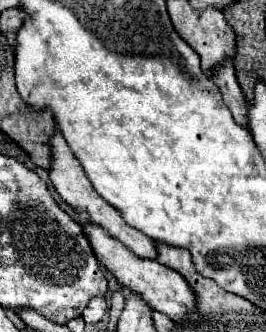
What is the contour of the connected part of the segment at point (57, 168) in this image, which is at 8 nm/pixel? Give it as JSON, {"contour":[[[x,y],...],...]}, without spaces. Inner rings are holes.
{"contour":[[[55,129],[55,133],[49,137],[49,145],[51,145],[51,167],[49,167],[49,177],[51,177],[51,181],[53,181],[55,189],[57,189],[57,193],[61,195],[61,199],[63,199],[69,207],[73,207],[75,211],[79,211],[79,215],[83,213],[83,215],[89,217],[91,223],[103,227],[113,239],[121,241],[121,243],[123,243],[125,247],[129,247],[137,257],[155,259],[155,257],[157,257],[155,241],[149,239],[147,235],[143,235],[141,231],[129,227],[129,225],[121,219],[119,211],[113,209],[99,193],[95,193],[95,189],[91,187],[91,183],[89,183],[89,179],[87,179],[83,167],[79,165],[79,161],[77,161],[75,155],[71,153],[71,149],[69,149],[69,145],[65,143],[65,139],[63,139],[63,135],[61,135],[59,129]]]}

